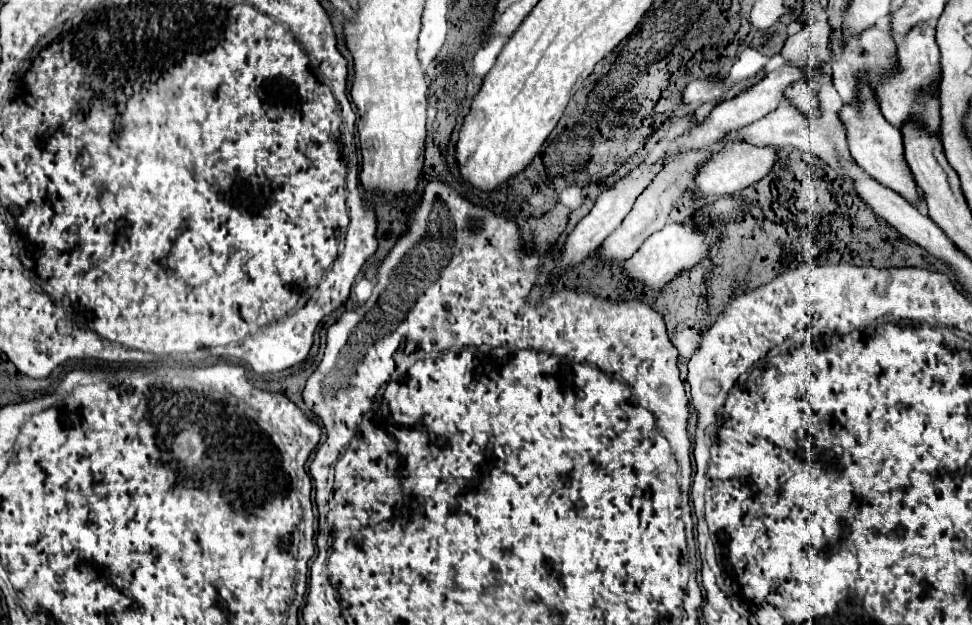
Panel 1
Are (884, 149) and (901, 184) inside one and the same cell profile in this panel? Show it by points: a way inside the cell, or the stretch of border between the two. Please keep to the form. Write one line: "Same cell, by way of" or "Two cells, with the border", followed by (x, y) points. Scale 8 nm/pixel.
Same cell, by way of (884, 164)

